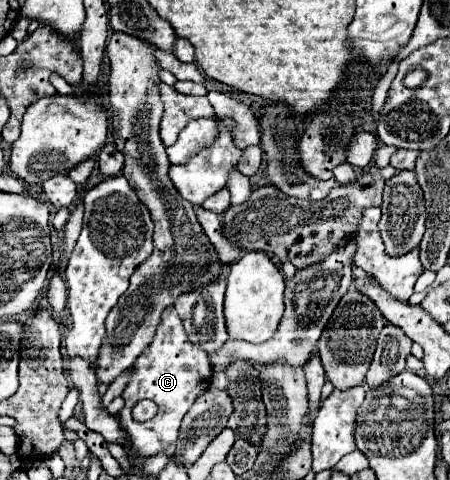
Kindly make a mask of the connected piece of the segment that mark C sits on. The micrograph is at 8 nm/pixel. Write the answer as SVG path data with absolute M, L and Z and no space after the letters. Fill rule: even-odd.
M173 305L167 307L167 311L163 311L161 315L161 323L155 331L151 345L143 351L143 355L137 357L133 379L123 391L125 407L119 413L119 421L121 427L127 429L131 449L135 451L137 457L151 457L157 455L159 451L165 451L167 455L175 453L181 419L191 409L193 401L209 387L209 379L211 379L211 365L207 353L199 345L187 339L187 333L183 329L177 311L173 309ZM141 399L151 399L159 405L157 415L145 423L137 423L131 417L133 405Z

